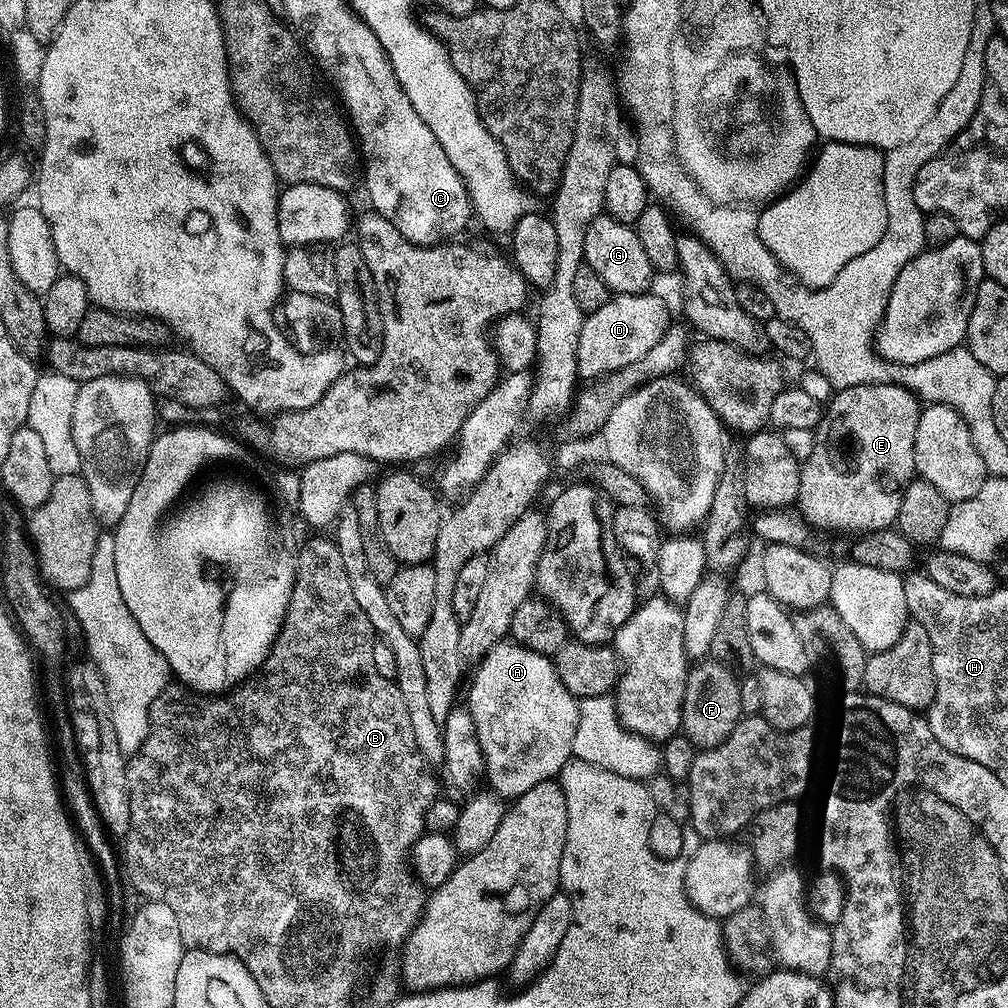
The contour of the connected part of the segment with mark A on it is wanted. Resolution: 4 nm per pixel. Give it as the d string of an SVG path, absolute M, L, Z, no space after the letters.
M495 644L475 668L466 707L482 746L486 784L495 795L511 802L538 782L559 777L565 764L573 759L578 700L562 686L549 657L520 644Z

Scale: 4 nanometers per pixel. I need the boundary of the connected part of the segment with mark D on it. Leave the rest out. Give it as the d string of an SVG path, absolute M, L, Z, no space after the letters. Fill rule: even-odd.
M648 292L638 294L613 295L606 306L587 313L578 334L577 370L581 377L599 378L609 372L638 362L642 354L647 354L666 334L670 323L668 308Z

